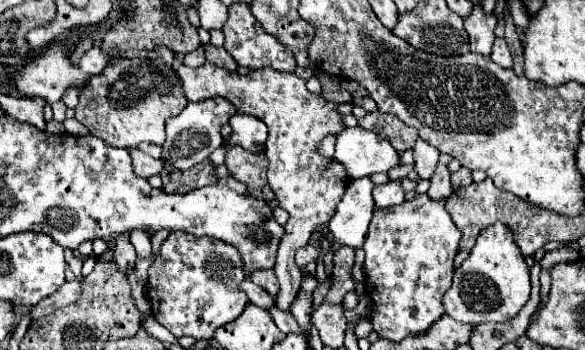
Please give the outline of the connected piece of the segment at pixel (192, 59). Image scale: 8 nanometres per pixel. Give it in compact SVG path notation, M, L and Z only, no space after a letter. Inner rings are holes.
M200 46L198 50L194 50L194 52L186 54L182 62L184 62L186 66L190 66L190 68L198 68L198 66L202 66L202 64L206 62L206 58L204 58L204 48Z

